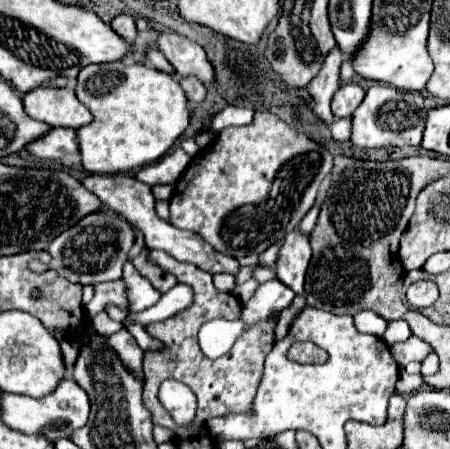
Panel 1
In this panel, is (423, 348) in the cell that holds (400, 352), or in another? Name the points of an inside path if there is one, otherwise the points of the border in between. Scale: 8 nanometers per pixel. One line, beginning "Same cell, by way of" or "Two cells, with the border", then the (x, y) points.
Same cell, by way of (412, 349)

